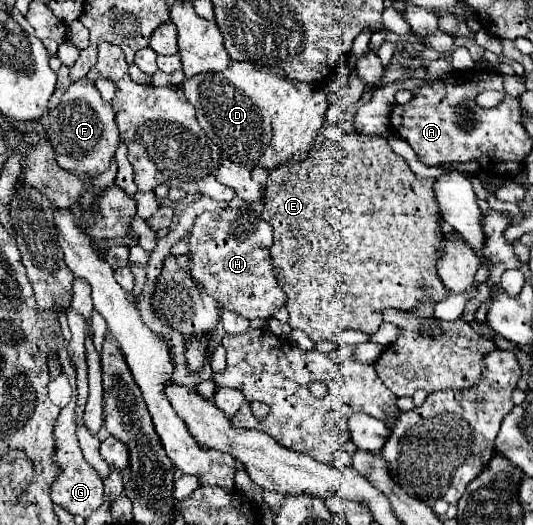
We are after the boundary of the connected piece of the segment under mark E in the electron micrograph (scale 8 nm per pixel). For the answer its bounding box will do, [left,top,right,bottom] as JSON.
[262,134,448,342]

